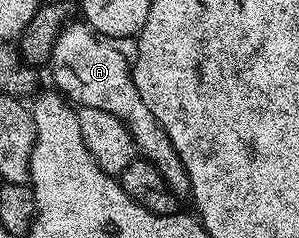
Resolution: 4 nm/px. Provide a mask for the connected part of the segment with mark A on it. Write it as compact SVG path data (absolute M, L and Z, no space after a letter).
M68 22L56 38L53 45L49 69L55 78L54 86L72 104L79 107L105 109L105 113L113 113L129 129L135 142L136 152L148 159L165 177L167 187L175 195L183 197L191 190L189 177L185 173L185 165L181 165L181 157L177 157L177 149L173 149L173 141L161 129L161 125L145 109L145 101L141 101L141 93L137 93L137 85L131 79L132 64L118 51L114 42L100 37L87 26L86 22Z

